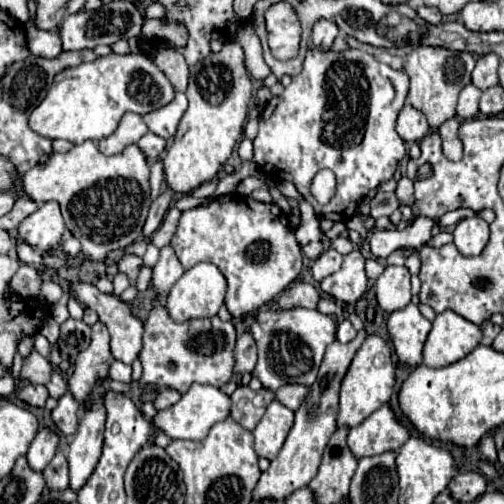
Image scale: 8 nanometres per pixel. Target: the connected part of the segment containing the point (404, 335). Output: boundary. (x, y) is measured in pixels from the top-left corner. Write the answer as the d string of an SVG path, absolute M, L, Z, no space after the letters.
M409 304L403 310L397 310L389 316L387 332L399 362L409 366L421 364L423 360L421 352L429 330L431 330L431 322L421 316L415 304Z

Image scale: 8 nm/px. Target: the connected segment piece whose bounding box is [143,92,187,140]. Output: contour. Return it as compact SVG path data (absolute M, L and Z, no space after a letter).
M177 92L175 94L175 100L159 110L153 110L149 114L143 116L147 128L157 134L157 136L163 136L163 138L171 138L177 130L177 124L181 120L181 116L185 114L187 110L187 96L183 92Z

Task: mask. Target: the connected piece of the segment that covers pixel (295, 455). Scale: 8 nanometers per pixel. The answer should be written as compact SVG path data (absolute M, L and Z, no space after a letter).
M362 329L347 344L341 344L339 340L335 340L331 346L327 346L327 354L325 354L325 358L321 362L317 380L313 382L313 386L309 386L309 394L307 394L305 402L295 412L295 424L293 424L281 452L277 454L275 460L271 460L269 468L261 474L261 478L259 478L259 482L257 482L255 490L253 490L253 500L255 502L259 502L259 498L275 498L277 502L283 502L295 490L307 486L311 482L311 478L317 474L323 450L325 450L331 434L337 430L335 418L337 418L337 402L339 402L341 380L343 380L355 352L365 342L365 338L367 338L367 334Z

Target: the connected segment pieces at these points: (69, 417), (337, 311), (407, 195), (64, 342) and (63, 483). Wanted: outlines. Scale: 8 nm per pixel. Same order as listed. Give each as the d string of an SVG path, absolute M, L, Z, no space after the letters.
M65 392L65 394L59 398L57 408L51 412L55 426L57 426L67 438L71 438L71 436L75 434L75 430L77 430L77 422L79 422L77 412L79 412L79 408L81 408L81 402L77 402L71 392Z
M321 298L321 300L319 300L317 310L319 310L319 312L323 312L323 314L334 316L339 316L343 313L342 305L332 298Z
M403 176L403 178L397 182L397 190L395 190L395 194L397 194L397 198L399 198L405 206L413 208L413 204L415 204L415 196L413 196L413 182L411 182L407 176Z
M69 318L61 324L61 338L59 338L59 352L73 360L81 350L85 350L91 342L91 326L81 320Z
M57 452L55 458L47 464L43 470L47 486L53 490L65 490L69 488L69 470L67 470L67 458L63 452Z

